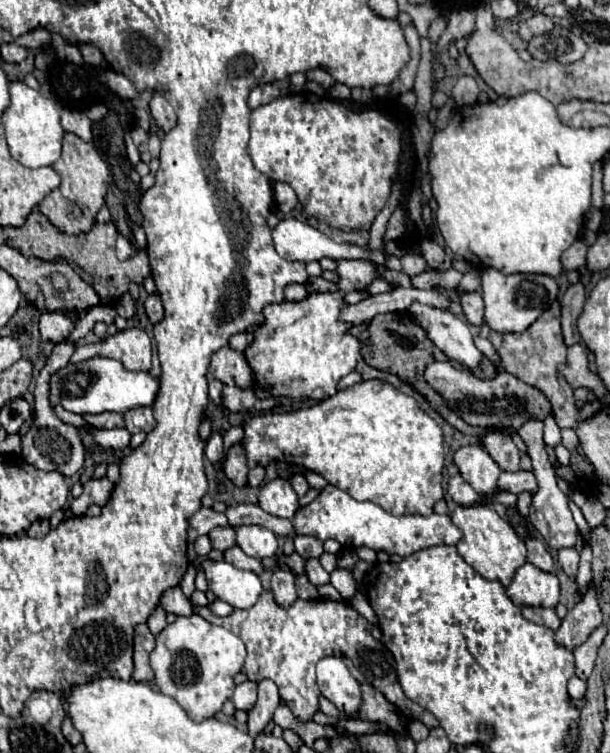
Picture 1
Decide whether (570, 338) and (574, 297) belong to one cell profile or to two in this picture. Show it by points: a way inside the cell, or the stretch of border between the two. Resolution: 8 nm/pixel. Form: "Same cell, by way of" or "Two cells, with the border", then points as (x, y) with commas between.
Same cell, by way of (568, 317)

